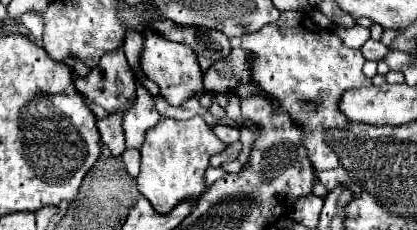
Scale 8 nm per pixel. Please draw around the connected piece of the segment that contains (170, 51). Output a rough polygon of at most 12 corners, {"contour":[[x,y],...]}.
{"contour":[[145,36],[141,66],[171,106],[203,94],[193,48]]}

